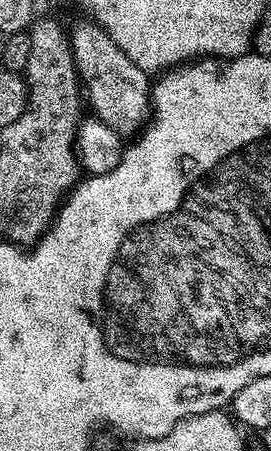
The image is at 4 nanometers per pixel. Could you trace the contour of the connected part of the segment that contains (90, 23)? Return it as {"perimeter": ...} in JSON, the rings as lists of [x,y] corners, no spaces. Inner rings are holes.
{"perimeter":[[[91,18],[83,19],[71,25],[70,39],[76,72],[80,75],[87,105],[89,102],[96,111],[93,112],[95,117],[106,122],[121,137],[131,137],[145,127],[150,116],[149,73],[130,62],[122,46],[118,46],[118,42],[114,42],[114,38],[110,38],[110,34],[106,34],[100,24]]]}

